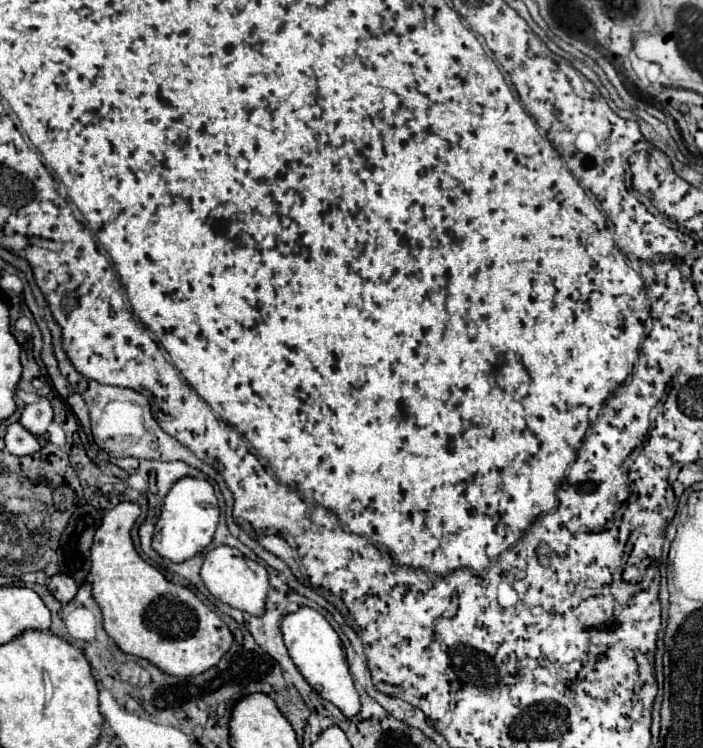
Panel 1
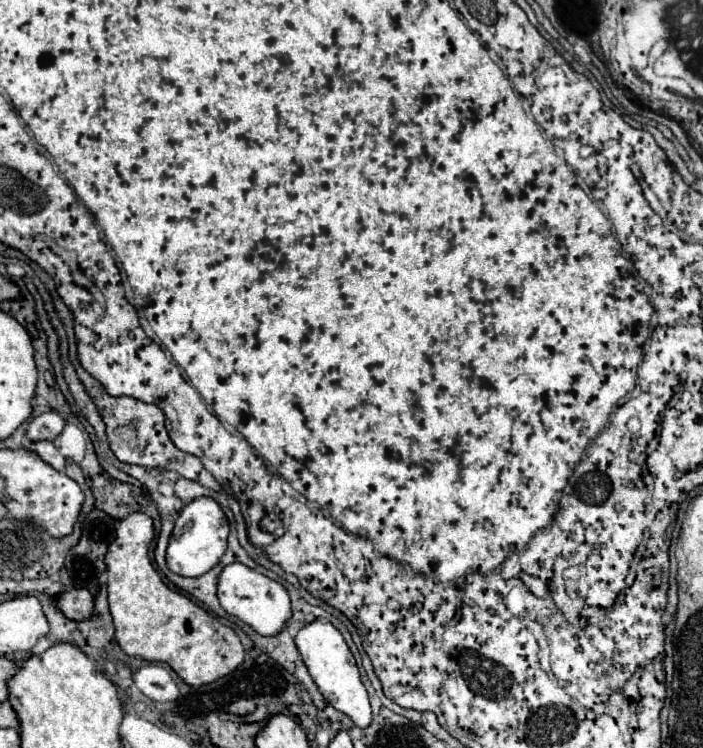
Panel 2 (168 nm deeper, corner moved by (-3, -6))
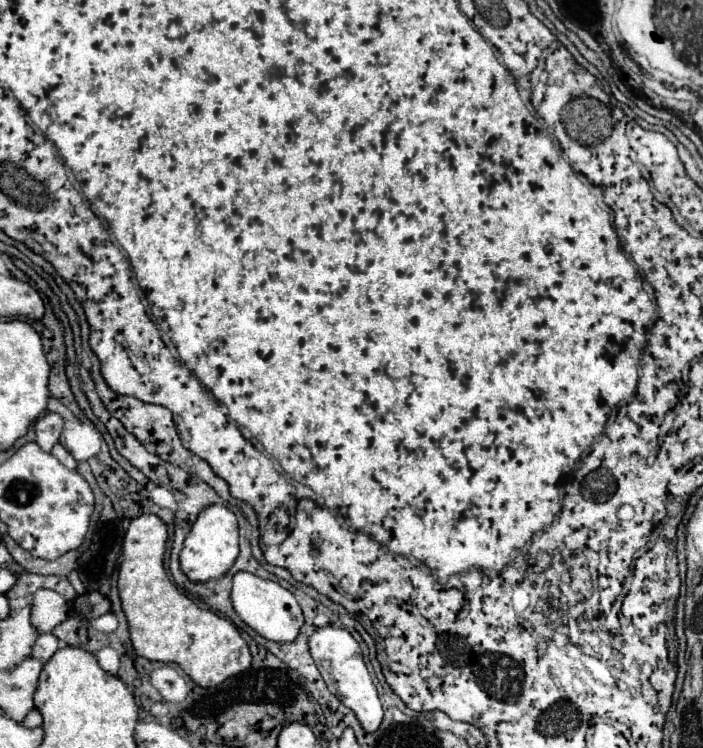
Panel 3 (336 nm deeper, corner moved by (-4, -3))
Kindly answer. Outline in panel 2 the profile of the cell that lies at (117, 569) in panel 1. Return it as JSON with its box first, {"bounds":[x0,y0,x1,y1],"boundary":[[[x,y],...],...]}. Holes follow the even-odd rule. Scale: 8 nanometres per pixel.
{"bounds":[105,511,245,687],"boundary":[[[137,511],[121,521],[117,537],[109,545],[105,565],[115,637],[127,655],[167,663],[191,687],[213,683],[243,663],[245,649],[231,627],[219,623],[217,617],[213,621],[203,607],[161,581],[149,559],[153,535],[153,519]]]}

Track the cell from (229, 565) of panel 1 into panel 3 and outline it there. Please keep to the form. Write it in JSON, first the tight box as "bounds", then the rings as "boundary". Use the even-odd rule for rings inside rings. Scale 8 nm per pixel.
{"bounds":[232,572,304,642],"boundary":[[[236,572],[232,578],[232,606],[236,614],[262,638],[274,642],[292,642],[304,624],[302,610],[292,592],[274,580],[264,580],[250,572]]]}

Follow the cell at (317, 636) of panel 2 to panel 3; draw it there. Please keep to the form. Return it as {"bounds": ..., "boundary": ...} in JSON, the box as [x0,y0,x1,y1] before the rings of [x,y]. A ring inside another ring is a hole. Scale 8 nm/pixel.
{"bounds":[308,626,382,732],"boundary":[[[324,626],[324,628],[316,628],[316,632],[308,640],[308,646],[310,646],[316,668],[322,674],[328,690],[356,714],[356,718],[360,720],[366,732],[374,732],[382,722],[382,704],[380,704],[376,686],[366,670],[358,642],[344,628]]]}

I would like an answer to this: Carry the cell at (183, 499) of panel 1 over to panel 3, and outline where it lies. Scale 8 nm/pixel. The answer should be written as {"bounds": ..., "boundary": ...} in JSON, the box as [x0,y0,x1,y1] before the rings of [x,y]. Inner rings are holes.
{"bounds":[180,504,238,582],"boundary":[[[210,504],[200,510],[198,518],[192,522],[192,528],[184,540],[180,552],[180,568],[192,582],[208,582],[224,576],[232,568],[238,556],[238,522],[236,516],[222,504]]]}

